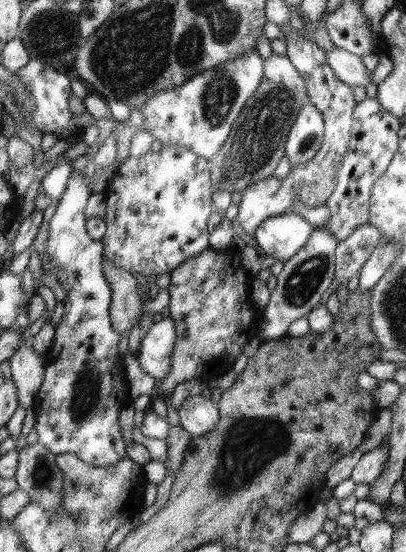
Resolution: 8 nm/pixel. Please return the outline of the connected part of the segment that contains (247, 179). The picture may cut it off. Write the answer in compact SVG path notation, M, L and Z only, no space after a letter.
M271 54L264 59L264 76L260 86L254 94L245 102L240 116L233 124L229 137L225 140L222 148L209 159L209 171L212 181L212 191L215 188L227 191L229 196L234 191L242 191L248 185L257 181L265 180L274 175L279 160L284 156L284 143L293 122L298 118L302 107L310 102L309 94L306 90L306 83L298 69L286 54Z

